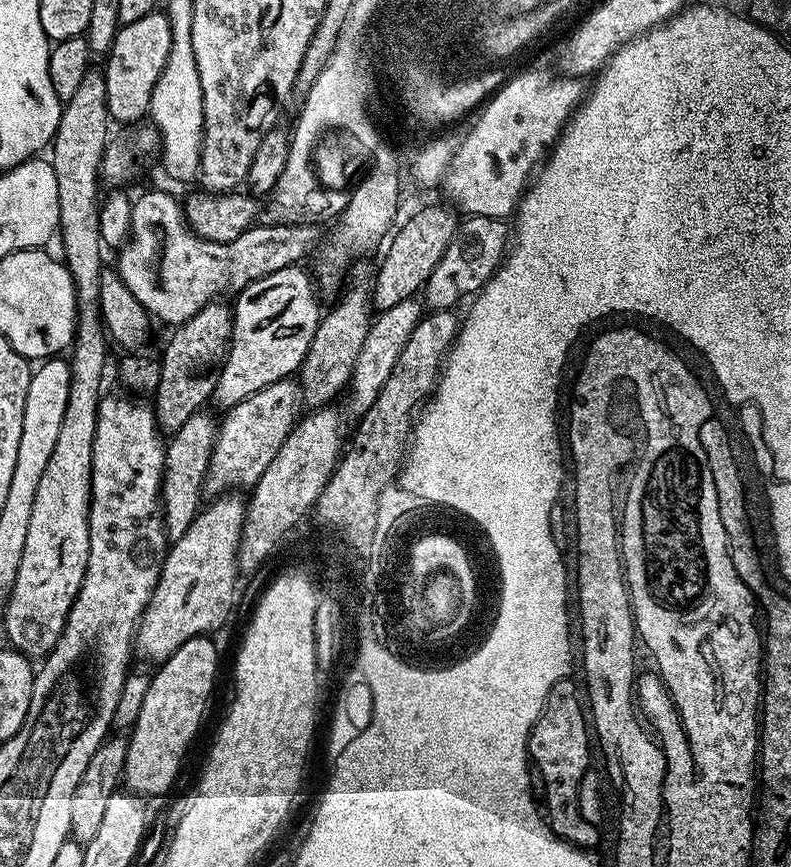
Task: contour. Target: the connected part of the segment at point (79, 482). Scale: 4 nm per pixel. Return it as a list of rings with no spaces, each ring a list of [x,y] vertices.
[[[89,70],[86,78],[82,78],[82,82],[78,85],[78,91],[75,92],[74,98],[70,98],[59,113],[56,122],[56,134],[50,140],[50,161],[53,166],[55,177],[58,178],[58,214],[60,215],[60,223],[58,229],[58,241],[64,247],[62,259],[64,265],[70,270],[70,278],[74,278],[74,290],[76,291],[76,338],[72,341],[70,349],[70,365],[72,369],[72,377],[70,378],[69,397],[66,403],[66,412],[63,415],[62,426],[59,427],[58,442],[55,443],[54,450],[51,451],[50,460],[46,465],[46,470],[43,471],[42,478],[39,479],[38,490],[35,491],[34,508],[31,511],[30,528],[27,531],[25,550],[22,551],[21,565],[18,566],[17,577],[14,578],[14,584],[11,596],[7,603],[2,608],[4,613],[4,632],[8,635],[8,640],[15,651],[22,653],[22,655],[29,658],[43,658],[52,651],[52,647],[58,642],[58,638],[64,632],[64,623],[72,609],[72,603],[76,601],[76,595],[80,593],[80,587],[84,581],[86,574],[86,562],[90,554],[90,522],[88,515],[90,514],[90,502],[92,501],[92,459],[94,458],[94,430],[98,426],[98,406],[102,399],[102,391],[100,392],[100,379],[104,376],[104,363],[108,360],[108,344],[110,345],[110,337],[105,329],[103,320],[100,319],[100,295],[98,294],[98,286],[102,274],[106,271],[106,264],[104,264],[105,249],[102,247],[101,238],[99,234],[99,218],[97,216],[98,207],[102,198],[102,191],[100,192],[100,184],[102,185],[102,169],[104,167],[104,152],[108,149],[110,137],[108,137],[108,124],[110,125],[110,117],[108,114],[108,103],[106,102],[106,78],[103,71]]]

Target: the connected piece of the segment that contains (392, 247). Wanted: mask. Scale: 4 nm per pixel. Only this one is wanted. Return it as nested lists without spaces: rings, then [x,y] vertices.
[[[440,204],[420,208],[396,234],[394,232],[391,235],[388,250],[377,274],[375,272],[372,278],[372,304],[375,311],[381,312],[396,306],[398,302],[413,299],[423,289],[430,274],[434,274],[434,266],[442,262],[442,254],[446,254],[446,246],[450,246],[458,227],[457,213],[448,208]]]

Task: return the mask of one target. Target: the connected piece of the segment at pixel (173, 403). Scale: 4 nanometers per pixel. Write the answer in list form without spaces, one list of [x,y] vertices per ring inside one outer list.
[[[221,302],[207,304],[198,314],[185,322],[185,324],[175,325],[171,329],[172,337],[168,340],[168,345],[164,348],[164,356],[159,357],[160,362],[160,381],[154,393],[156,399],[156,412],[154,419],[161,433],[171,436],[178,429],[189,421],[190,416],[201,411],[212,399],[212,391],[220,377],[220,368],[224,365],[225,358],[228,357],[228,344],[232,340],[232,317],[233,309],[228,308]]]

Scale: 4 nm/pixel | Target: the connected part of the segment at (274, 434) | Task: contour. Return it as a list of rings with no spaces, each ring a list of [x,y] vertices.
[[[292,378],[274,382],[270,386],[258,390],[258,394],[250,394],[250,398],[227,409],[223,413],[224,421],[222,418],[218,424],[219,432],[214,442],[203,491],[209,497],[215,498],[221,494],[231,493],[233,490],[240,490],[236,488],[251,489],[258,482],[258,478],[262,478],[262,474],[266,474],[266,466],[270,466],[270,462],[274,462],[274,454],[278,454],[278,450],[282,450],[282,442],[286,442],[286,438],[292,433],[292,428],[301,412],[302,393],[299,383]]]

